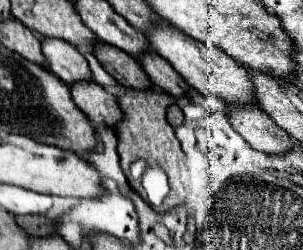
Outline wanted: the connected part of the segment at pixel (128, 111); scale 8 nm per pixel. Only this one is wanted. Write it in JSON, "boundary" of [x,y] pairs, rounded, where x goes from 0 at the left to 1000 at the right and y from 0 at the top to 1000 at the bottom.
{"boundary":[[[399,356],[393,420],[406,436],[406,484],[386,500],[386,548],[393,548],[393,628],[413,708],[426,708],[426,668],[452,636],[479,636],[492,660],[518,652],[558,716],[558,780],[538,804],[538,820],[518,836],[518,852],[551,852],[591,820],[611,820],[624,796],[624,724],[617,724],[617,660],[611,660],[611,612],[597,604],[597,580],[571,532],[571,508],[551,492],[551,428],[578,412],[584,396],[525,364],[525,356],[485,356],[485,364],[439,364],[439,356]]]}

